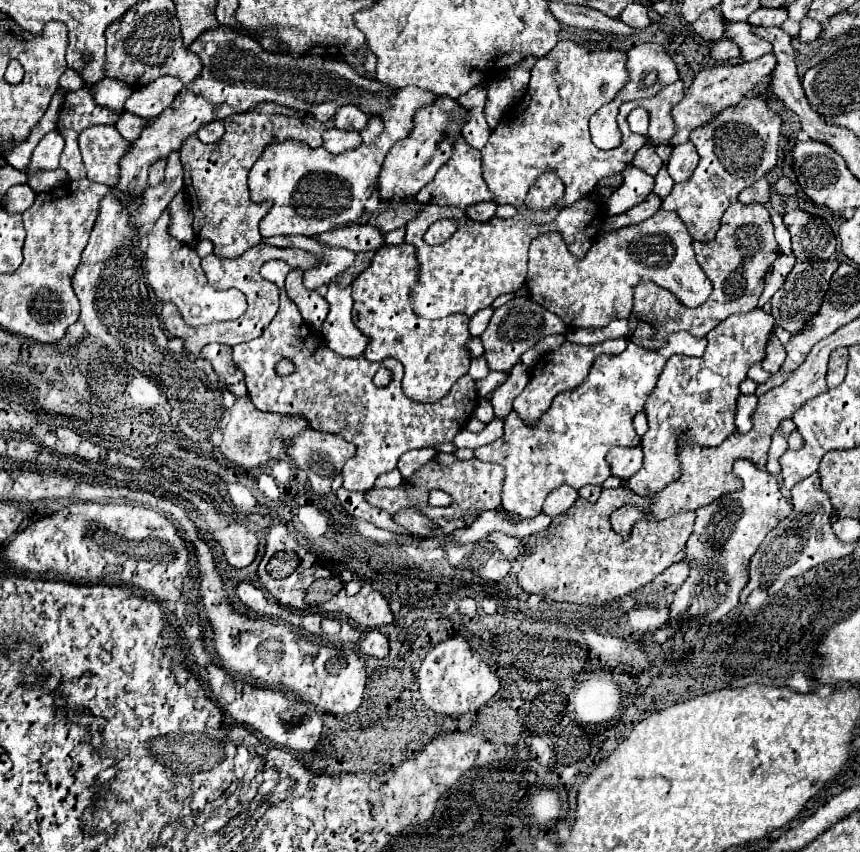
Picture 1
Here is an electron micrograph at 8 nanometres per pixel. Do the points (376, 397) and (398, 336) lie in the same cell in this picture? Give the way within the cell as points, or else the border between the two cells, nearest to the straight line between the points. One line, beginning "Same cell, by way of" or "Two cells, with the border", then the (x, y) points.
Two cells, with the border (365, 357), (370, 362), (381, 362), (388, 358), (399, 360), (403, 366), (401, 385), (404, 394), (408, 398), (422, 404), (432, 404)

